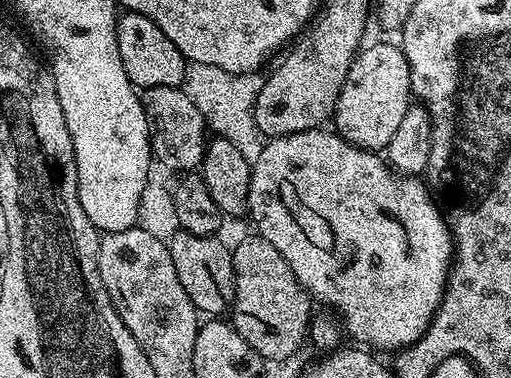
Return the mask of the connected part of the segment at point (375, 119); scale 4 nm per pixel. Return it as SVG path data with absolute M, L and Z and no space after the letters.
M378 42L375 46L368 46L359 49L352 68L348 68L344 88L340 88L340 96L336 100L332 126L353 146L382 152L388 140L392 140L396 128L400 128L400 120L404 120L404 112L412 104L410 73L401 45Z

